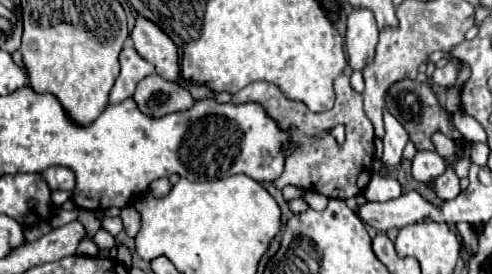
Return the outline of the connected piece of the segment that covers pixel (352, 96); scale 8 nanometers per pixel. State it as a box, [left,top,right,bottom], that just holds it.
[233,74,375,200]

